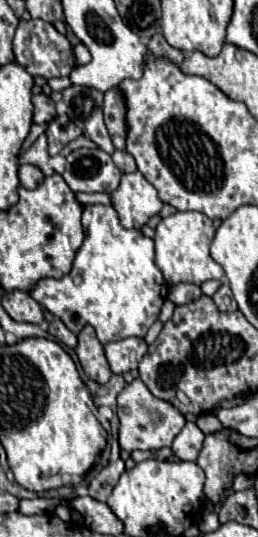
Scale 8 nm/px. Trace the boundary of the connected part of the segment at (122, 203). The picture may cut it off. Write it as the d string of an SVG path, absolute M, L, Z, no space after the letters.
M139 171L123 173L117 191L113 191L109 197L121 225L127 229L139 229L147 225L147 221L163 207L157 189Z

